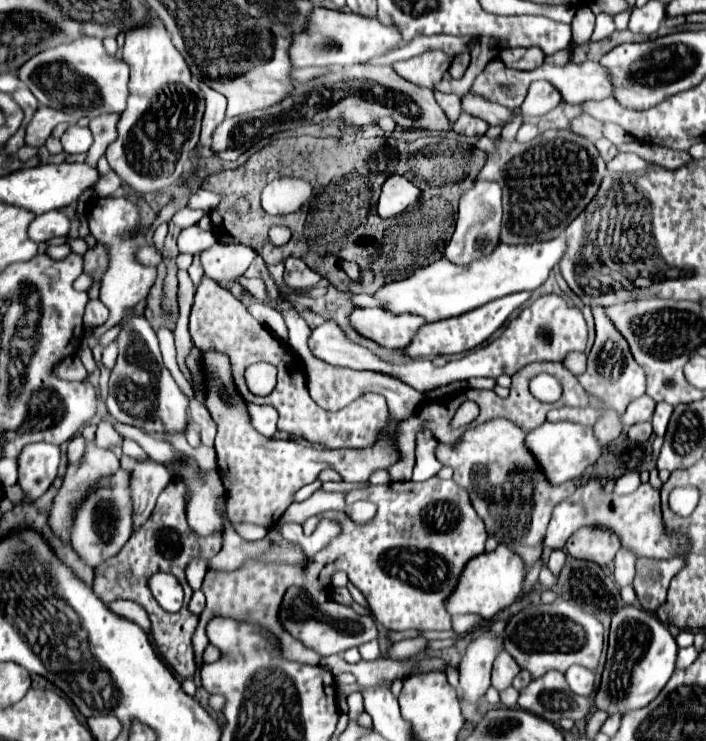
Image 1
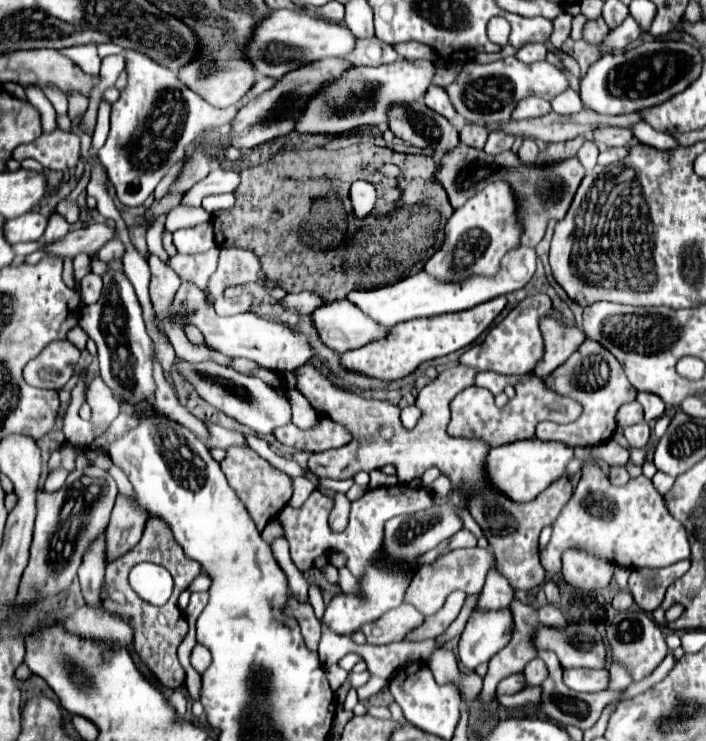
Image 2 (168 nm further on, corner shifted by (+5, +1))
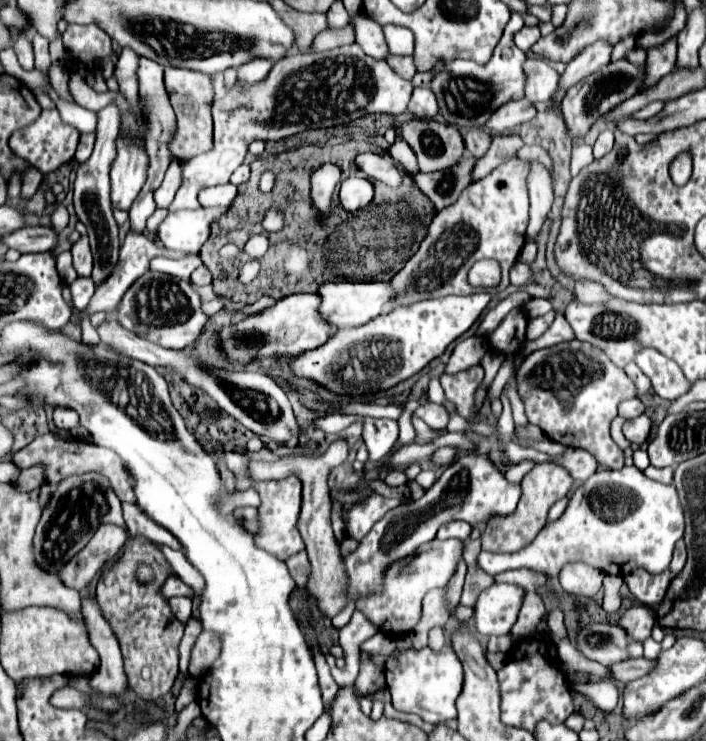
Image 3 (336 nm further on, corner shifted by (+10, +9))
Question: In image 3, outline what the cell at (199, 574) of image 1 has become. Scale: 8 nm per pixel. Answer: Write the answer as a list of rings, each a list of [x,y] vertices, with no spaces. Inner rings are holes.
[[[171,598],[169,606],[173,610],[173,614],[181,620],[187,622],[187,618],[191,616],[191,600],[189,598]]]

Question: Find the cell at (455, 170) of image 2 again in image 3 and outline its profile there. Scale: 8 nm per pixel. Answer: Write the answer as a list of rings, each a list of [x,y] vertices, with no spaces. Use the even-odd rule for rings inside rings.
[[[461,156],[461,162],[457,166],[451,166],[449,170],[439,170],[439,172],[417,172],[413,178],[417,186],[431,198],[437,210],[443,210],[451,206],[459,194],[473,182],[473,166],[475,158],[471,156]]]

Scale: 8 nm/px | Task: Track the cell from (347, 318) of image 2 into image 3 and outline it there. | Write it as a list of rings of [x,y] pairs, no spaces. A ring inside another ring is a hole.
[[[291,294],[281,298],[273,308],[263,310],[261,314],[249,316],[247,320],[225,328],[223,348],[229,352],[231,358],[239,362],[249,362],[255,356],[269,356],[269,354],[301,354],[307,350],[313,350],[317,346],[323,346],[329,336],[333,336],[335,326],[329,326],[321,314],[317,314],[321,304],[319,294]]]

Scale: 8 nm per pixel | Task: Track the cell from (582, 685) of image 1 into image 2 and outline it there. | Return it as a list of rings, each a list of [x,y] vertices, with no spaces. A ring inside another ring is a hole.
[[[572,668],[564,670],[564,684],[574,692],[600,692],[610,684],[608,670],[588,670],[588,668]]]

